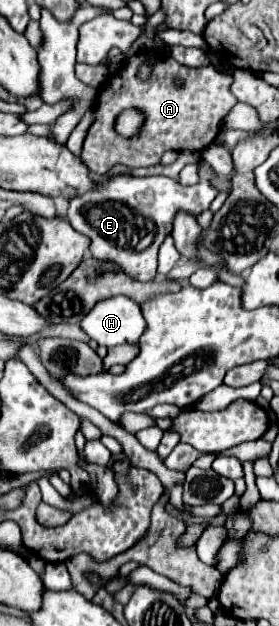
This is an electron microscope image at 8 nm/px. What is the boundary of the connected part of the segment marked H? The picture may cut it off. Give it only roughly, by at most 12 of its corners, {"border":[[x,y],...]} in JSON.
{"border":[[111,296],[81,320],[99,346],[133,344],[145,332],[141,306]]}

